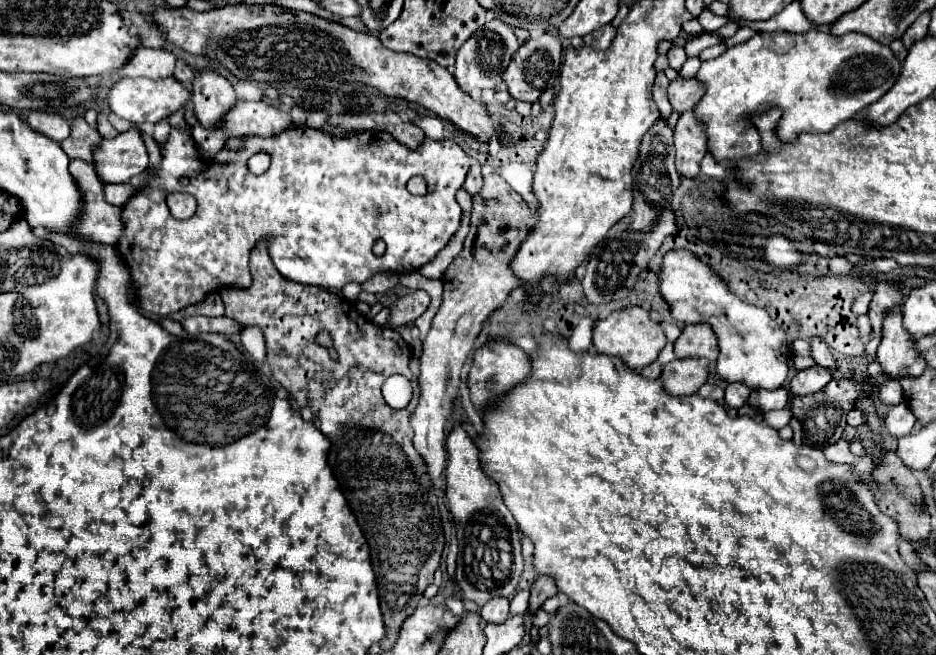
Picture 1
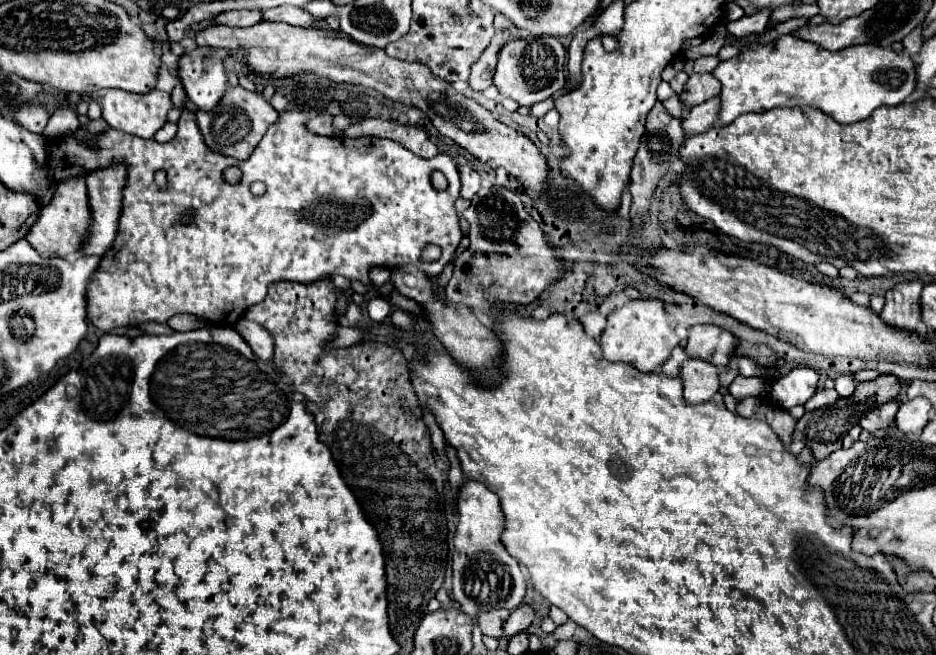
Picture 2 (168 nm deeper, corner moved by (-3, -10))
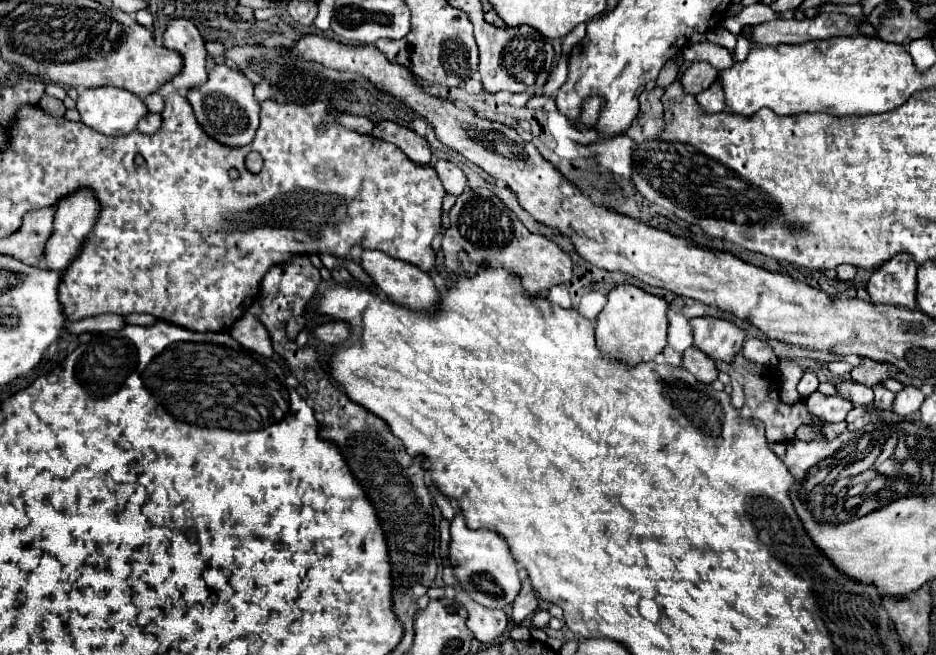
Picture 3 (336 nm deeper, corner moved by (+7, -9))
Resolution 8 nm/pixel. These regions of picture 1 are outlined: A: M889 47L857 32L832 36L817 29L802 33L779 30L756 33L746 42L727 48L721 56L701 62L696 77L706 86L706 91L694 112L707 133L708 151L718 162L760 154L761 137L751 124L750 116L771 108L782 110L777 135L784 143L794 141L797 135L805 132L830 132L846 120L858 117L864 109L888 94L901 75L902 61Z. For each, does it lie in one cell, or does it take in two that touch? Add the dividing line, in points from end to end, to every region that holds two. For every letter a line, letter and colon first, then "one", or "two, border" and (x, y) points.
A: one

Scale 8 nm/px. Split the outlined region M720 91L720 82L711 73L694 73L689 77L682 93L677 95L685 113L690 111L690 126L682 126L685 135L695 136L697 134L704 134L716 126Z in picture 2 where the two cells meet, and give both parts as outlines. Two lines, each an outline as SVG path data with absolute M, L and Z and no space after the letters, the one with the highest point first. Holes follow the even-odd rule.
M711 73L692 74L683 87L682 93L677 95L682 103L685 113L706 100L719 97L720 82Z
M719 97L706 100L690 111L690 126L682 126L685 135L695 136L711 130L717 123L719 111Z

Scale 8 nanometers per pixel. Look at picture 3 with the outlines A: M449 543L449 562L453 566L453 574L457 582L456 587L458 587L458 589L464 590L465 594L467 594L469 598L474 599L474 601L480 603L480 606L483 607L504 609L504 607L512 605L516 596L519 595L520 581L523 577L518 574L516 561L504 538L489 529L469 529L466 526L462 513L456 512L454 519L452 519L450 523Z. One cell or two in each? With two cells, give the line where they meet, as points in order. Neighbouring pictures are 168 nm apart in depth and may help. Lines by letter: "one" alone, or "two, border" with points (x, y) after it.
A: one

